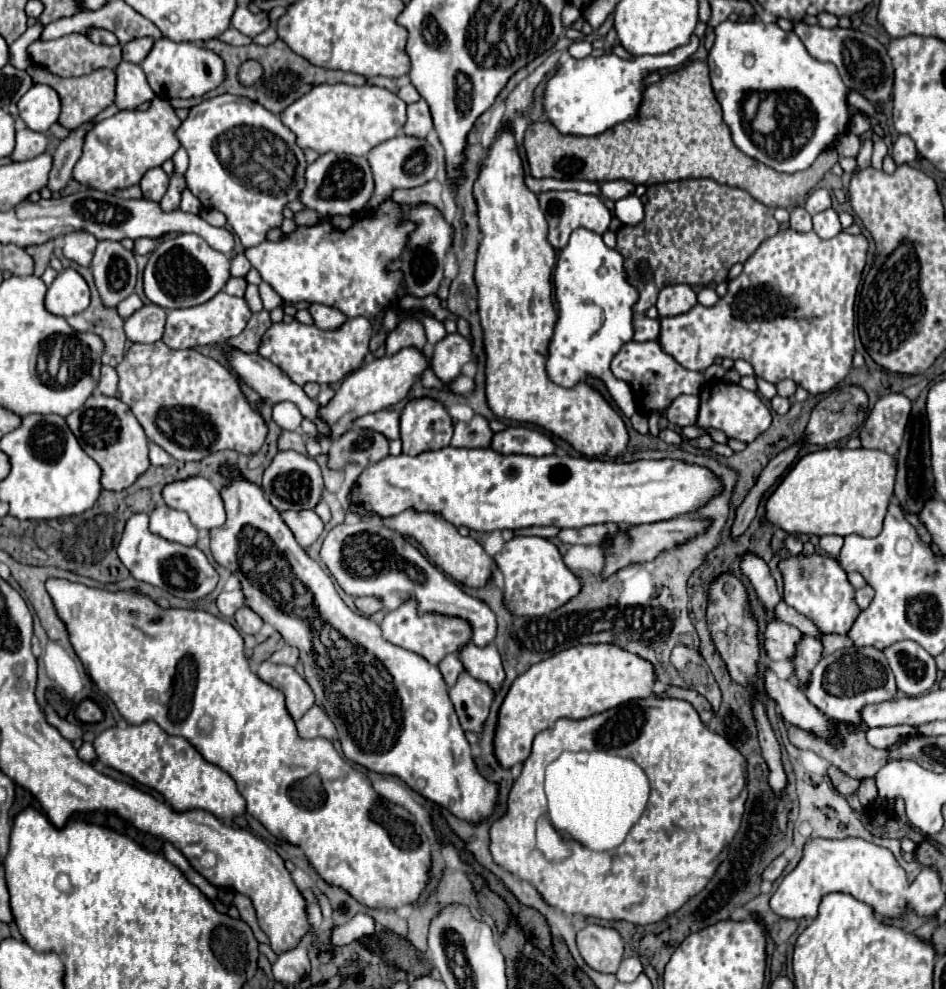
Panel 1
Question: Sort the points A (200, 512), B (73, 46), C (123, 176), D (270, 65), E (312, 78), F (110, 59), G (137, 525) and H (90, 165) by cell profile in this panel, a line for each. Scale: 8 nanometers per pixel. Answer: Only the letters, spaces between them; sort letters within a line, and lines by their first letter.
A
B F
C H
D E
G

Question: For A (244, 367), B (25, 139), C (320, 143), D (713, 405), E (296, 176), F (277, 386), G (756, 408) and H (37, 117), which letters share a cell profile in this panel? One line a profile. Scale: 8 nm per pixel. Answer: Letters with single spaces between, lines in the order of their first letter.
A F
B
C
D G
E
H

